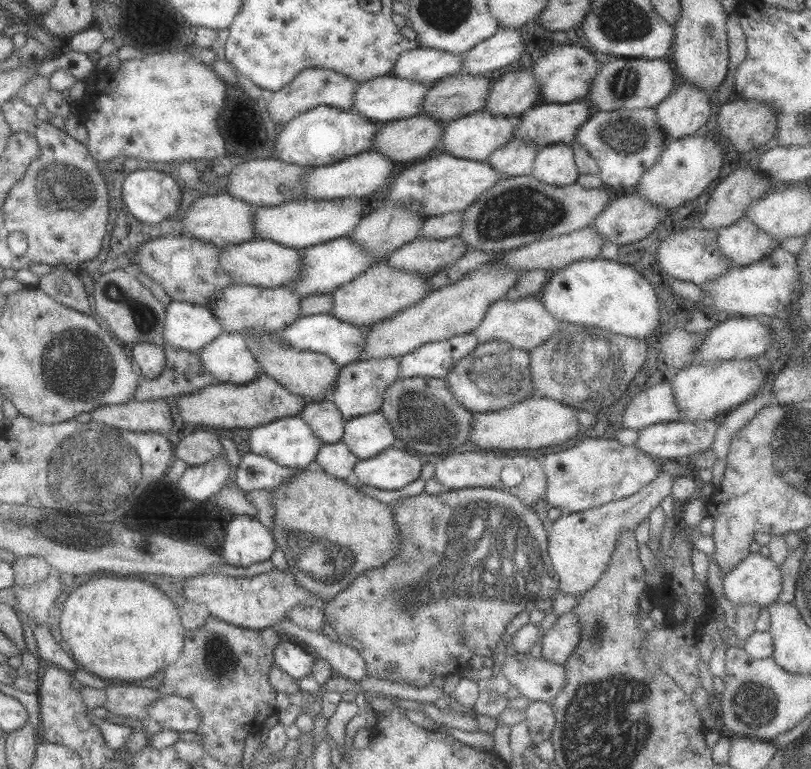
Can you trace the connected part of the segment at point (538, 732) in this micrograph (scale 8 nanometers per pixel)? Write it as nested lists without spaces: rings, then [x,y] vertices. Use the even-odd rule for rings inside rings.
[[[530,701],[525,709],[525,722],[532,744],[550,740],[555,726],[554,712],[550,702]]]

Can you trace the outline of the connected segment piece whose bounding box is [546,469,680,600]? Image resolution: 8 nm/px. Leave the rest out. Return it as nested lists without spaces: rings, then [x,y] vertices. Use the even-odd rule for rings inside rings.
[[[660,470],[653,480],[644,487],[639,488],[635,494],[631,496],[602,504],[598,507],[585,509],[579,512],[564,513],[561,517],[556,518],[548,529],[548,557],[552,563],[556,578],[558,578],[558,591],[569,594],[579,600],[583,594],[590,590],[599,580],[601,573],[607,568],[610,561],[610,554],[614,551],[616,536],[621,531],[632,531],[649,512],[658,506],[659,502],[670,494],[673,481],[680,476],[679,473]]]

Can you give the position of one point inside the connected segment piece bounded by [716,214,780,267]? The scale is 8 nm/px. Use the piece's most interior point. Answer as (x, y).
(742, 243)

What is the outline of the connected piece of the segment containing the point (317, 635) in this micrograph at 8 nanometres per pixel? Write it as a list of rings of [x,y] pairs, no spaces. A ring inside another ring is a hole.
[[[289,620],[277,622],[275,630],[281,636],[306,646],[316,658],[329,663],[334,675],[353,681],[363,680],[367,677],[365,661],[353,648],[333,642],[320,632],[299,628]]]

